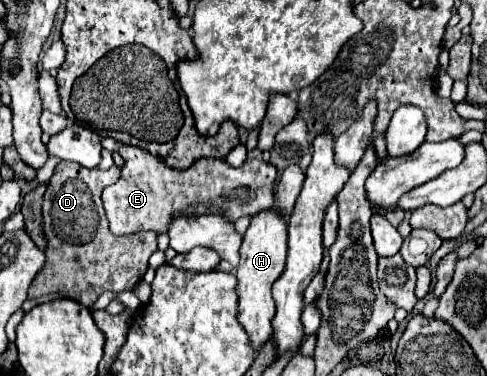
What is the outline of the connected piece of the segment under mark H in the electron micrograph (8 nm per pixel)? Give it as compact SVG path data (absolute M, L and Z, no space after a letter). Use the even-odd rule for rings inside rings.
M274 206L252 216L250 226L244 234L244 242L240 248L240 264L238 264L238 320L244 326L246 334L254 348L268 342L272 336L270 320L274 318L274 300L272 300L272 284L282 274L286 262L286 242L288 242L288 216L284 216Z

